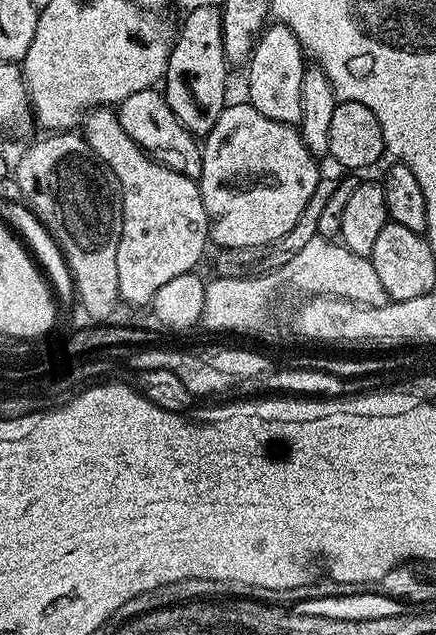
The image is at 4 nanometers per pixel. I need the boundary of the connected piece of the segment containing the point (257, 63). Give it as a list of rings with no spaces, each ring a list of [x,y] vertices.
[[[278,22],[264,27],[259,33],[258,44],[251,51],[251,59],[245,65],[246,103],[252,104],[257,114],[265,114],[265,118],[273,118],[273,122],[298,126],[301,122],[301,78],[304,67],[305,53],[297,34],[293,34],[293,30],[289,30],[287,24]]]

